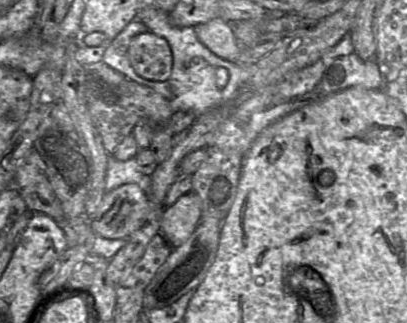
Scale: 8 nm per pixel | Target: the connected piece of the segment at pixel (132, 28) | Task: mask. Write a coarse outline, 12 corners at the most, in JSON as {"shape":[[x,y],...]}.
{"shape":[[130,21],[106,47],[102,61],[137,82],[127,51],[148,28]]}

